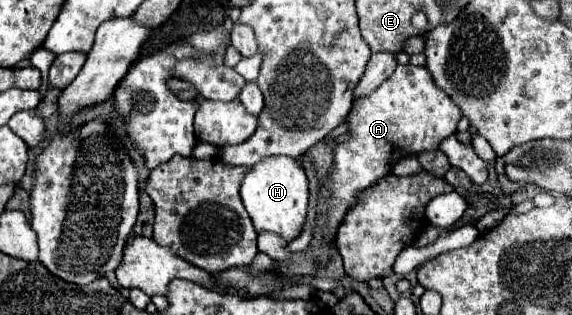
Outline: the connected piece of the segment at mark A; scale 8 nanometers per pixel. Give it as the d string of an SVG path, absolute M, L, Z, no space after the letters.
M397 65L389 79L385 79L369 97L355 103L345 121L353 139L337 143L333 149L335 167L331 173L327 229L337 231L347 209L355 203L357 193L389 175L397 159L421 153L425 149L437 149L447 135L457 131L459 119L461 109L433 83L433 77L425 67Z

